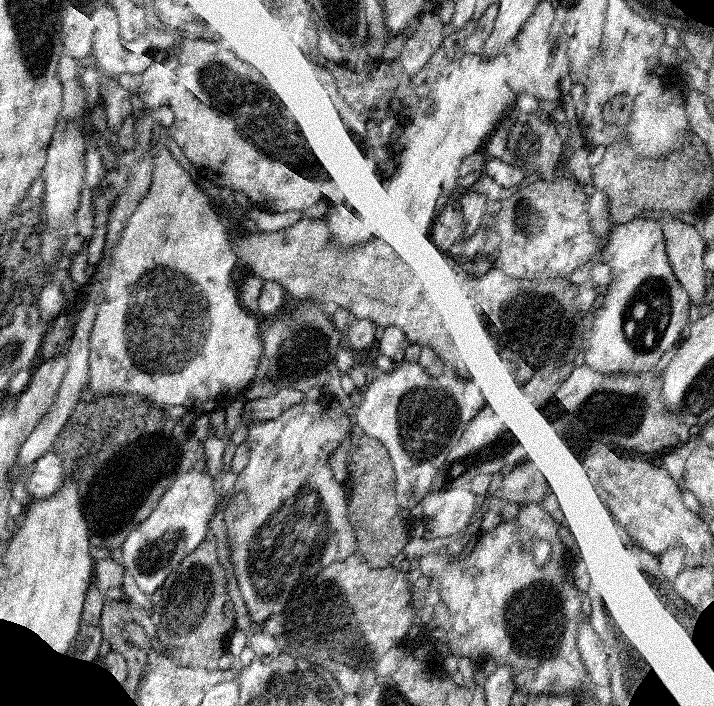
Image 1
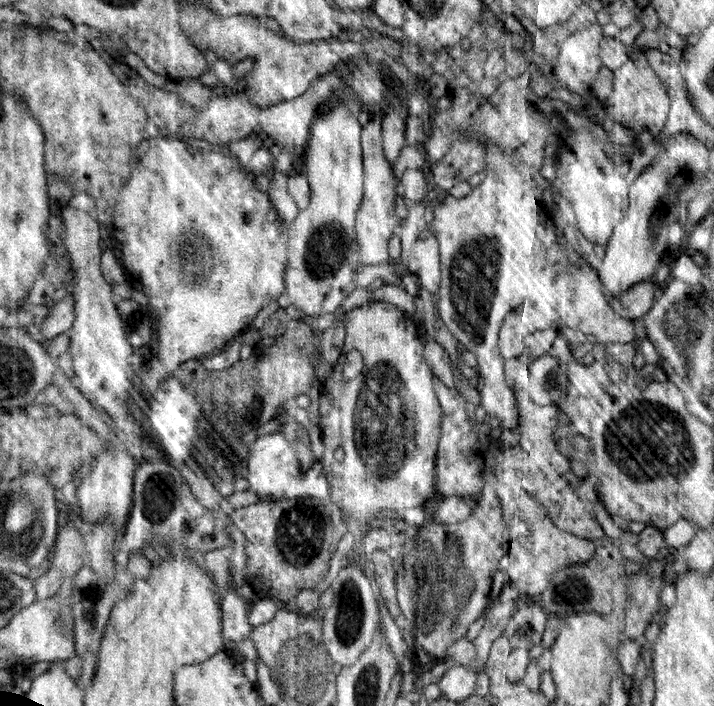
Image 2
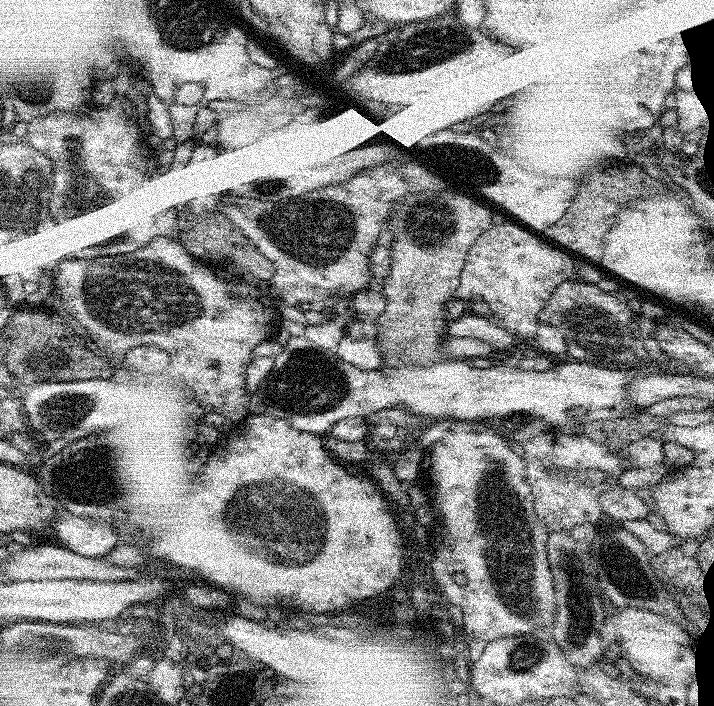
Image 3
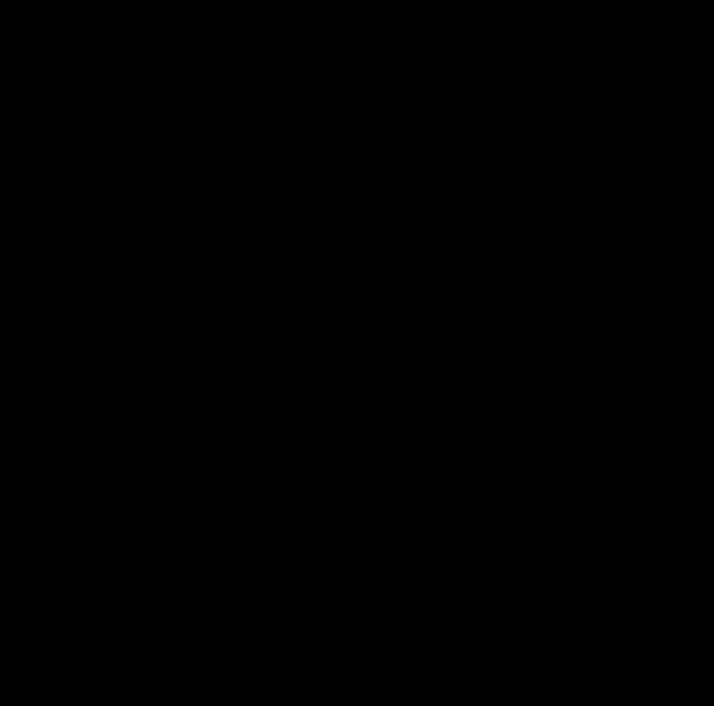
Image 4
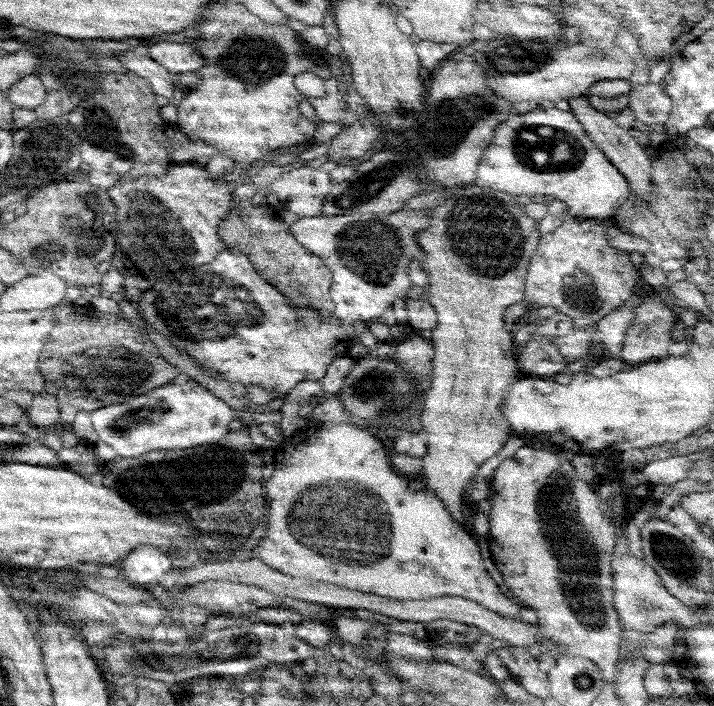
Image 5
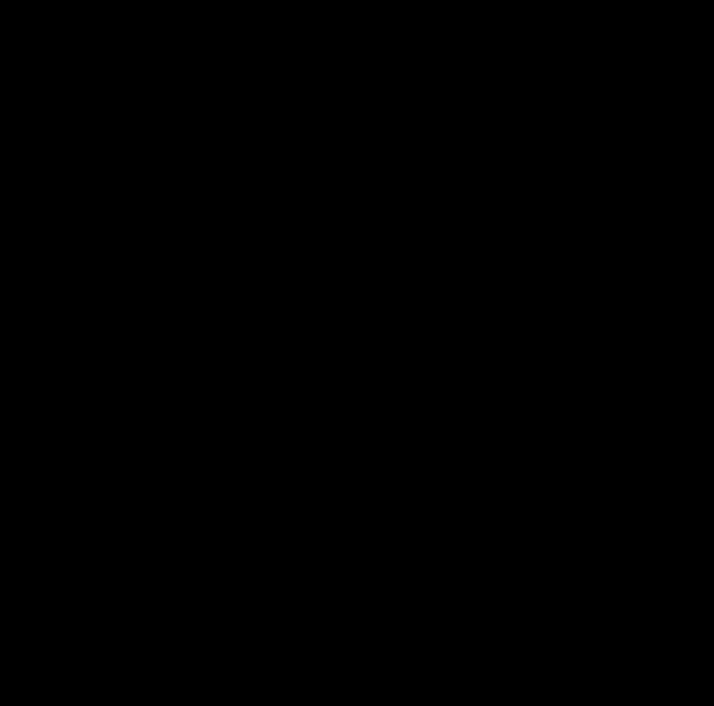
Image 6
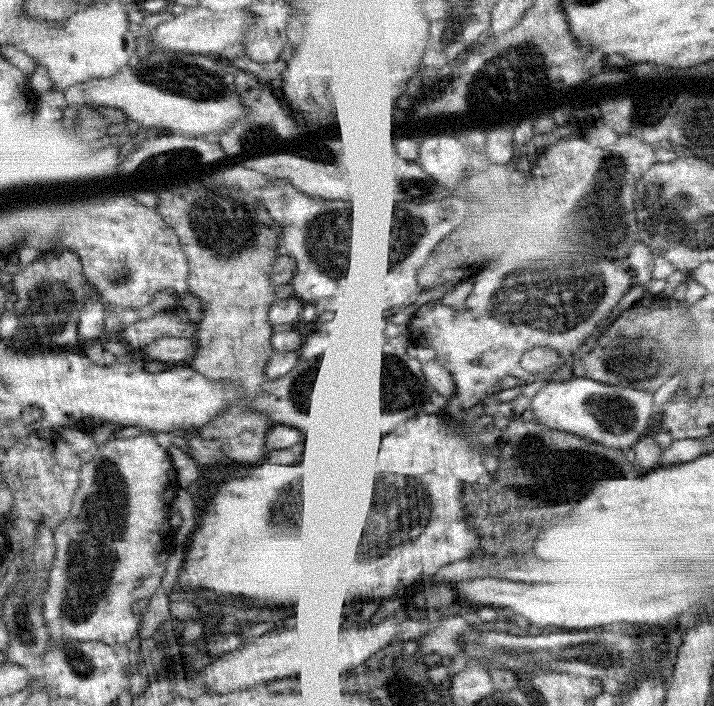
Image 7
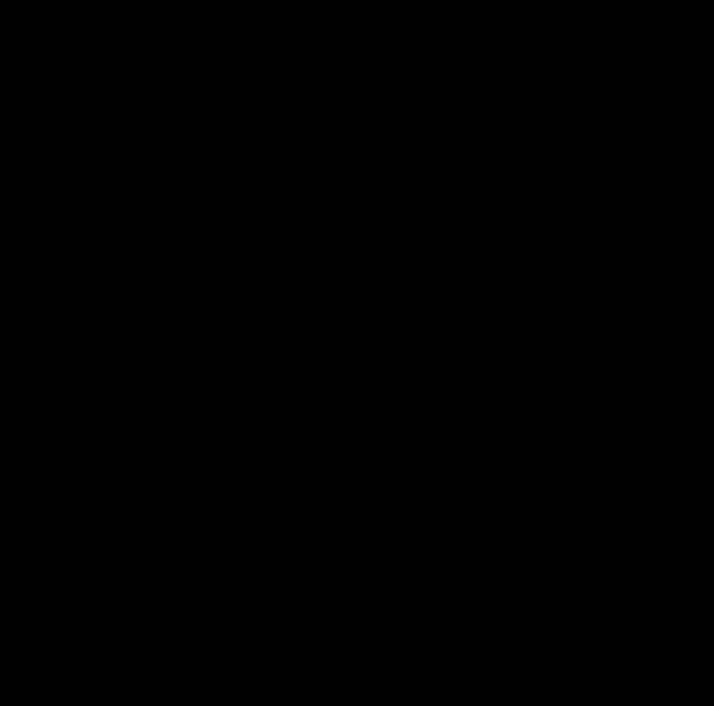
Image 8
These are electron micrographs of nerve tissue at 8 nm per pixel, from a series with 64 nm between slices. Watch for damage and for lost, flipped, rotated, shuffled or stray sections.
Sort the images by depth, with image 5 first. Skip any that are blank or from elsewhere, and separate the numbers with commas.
5, 1, 7, 3, 2

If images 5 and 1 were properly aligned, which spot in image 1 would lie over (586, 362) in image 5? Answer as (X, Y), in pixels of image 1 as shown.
(469, 183)

